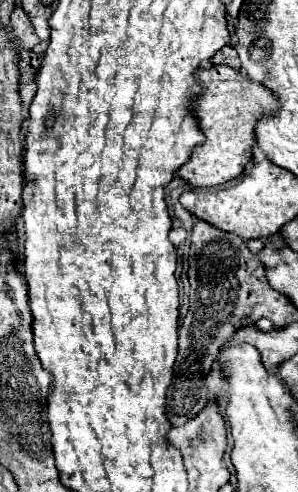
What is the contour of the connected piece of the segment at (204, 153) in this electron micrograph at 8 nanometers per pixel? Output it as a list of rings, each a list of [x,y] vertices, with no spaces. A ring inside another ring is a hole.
[[[230,66],[198,70],[196,78],[204,88],[202,96],[196,100],[196,114],[200,128],[206,134],[206,142],[194,148],[192,158],[176,174],[188,180],[190,186],[204,188],[224,184],[242,174],[244,166],[252,160],[252,148],[256,144],[254,128],[262,116],[278,112],[278,100],[268,88],[258,86],[246,74]]]

